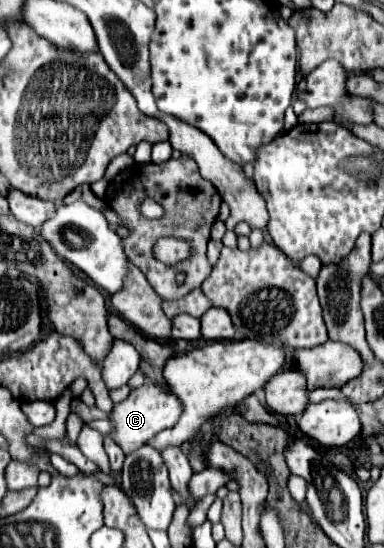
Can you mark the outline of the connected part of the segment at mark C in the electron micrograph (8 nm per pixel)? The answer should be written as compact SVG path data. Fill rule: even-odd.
M145 383L139 389L133 389L129 397L117 405L113 405L113 411L109 413L109 421L113 423L113 431L109 437L123 449L125 455L135 451L137 447L145 445L149 439L153 439L159 431L169 429L177 423L181 417L181 401L175 395L169 395L155 383Z

